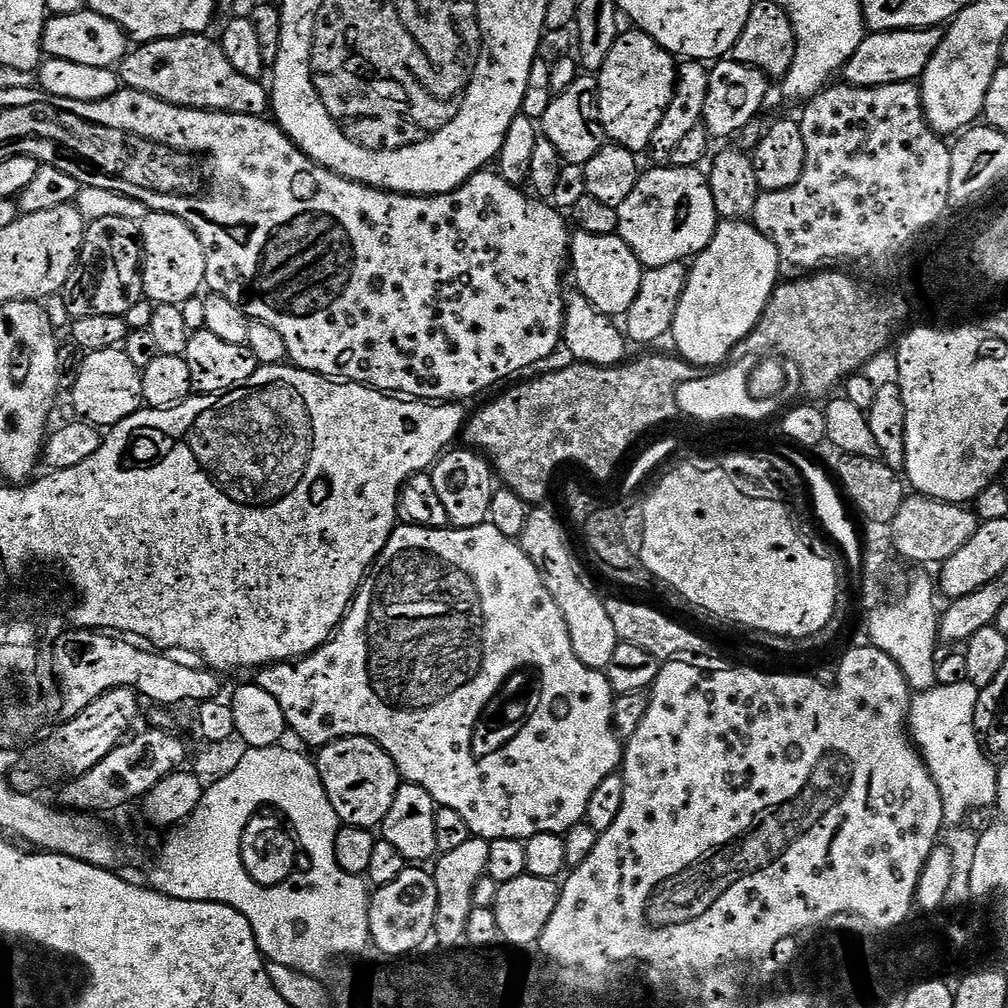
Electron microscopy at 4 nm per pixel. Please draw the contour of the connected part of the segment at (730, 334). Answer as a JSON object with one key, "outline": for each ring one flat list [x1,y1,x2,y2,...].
{"outline":[[743,220,721,221,714,238,706,250,695,257,689,269,686,290,682,302,678,304,678,314,674,316,670,340,676,343,675,351,680,359,695,364,701,370,719,369,731,357,734,346,738,346,738,342,760,323,769,298,781,279,780,271,782,265,778,250,757,230,755,224]]}

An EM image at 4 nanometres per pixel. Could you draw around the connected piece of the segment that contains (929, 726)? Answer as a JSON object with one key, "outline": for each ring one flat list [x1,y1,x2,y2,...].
{"outline":[[970,683,945,688,937,686,912,697,910,735,920,755,924,757,929,774,938,786,938,794,942,794,944,818,949,825,960,824,971,812,976,812,979,808,990,807,996,800,996,792,1001,791,997,765,991,764,993,761,989,753,982,747,982,737,976,723,976,707,979,697,980,689]]}

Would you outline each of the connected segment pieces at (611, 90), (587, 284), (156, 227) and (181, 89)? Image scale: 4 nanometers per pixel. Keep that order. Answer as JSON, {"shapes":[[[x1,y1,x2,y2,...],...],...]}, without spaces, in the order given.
{"shapes":[[[639,30,622,34,600,68,600,117,605,137,613,144,637,154,652,147,654,130,666,114,676,89,677,57,672,56,653,36]],[[579,230,571,233,572,247,570,249,570,268,576,271,575,287,601,312,611,318,627,317,630,306,634,306,634,300,638,298,638,292,642,290,642,280,645,267,630,250,628,245,619,234,615,236,603,236,602,234,590,234]],[[149,211,148,217,140,224,142,237,142,255,144,257,144,295,151,300,153,305,178,304,187,305,187,300,199,288,205,287,204,275,206,274,206,258,202,250,202,242,198,242,198,234,182,218,165,212]],[[208,34,179,36,133,47,118,65,121,85,179,108,197,108,205,114,233,112,267,117,270,112,269,89,265,85,263,88,260,80,238,74,238,70,230,66,230,58,226,58,224,49,210,37]]]}

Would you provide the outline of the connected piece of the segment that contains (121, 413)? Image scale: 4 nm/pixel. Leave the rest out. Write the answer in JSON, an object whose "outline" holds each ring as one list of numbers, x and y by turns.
{"outline":[[123,347,89,352,83,359,72,384,72,408,83,423,107,430,140,411,144,404,142,372,127,357]]}

